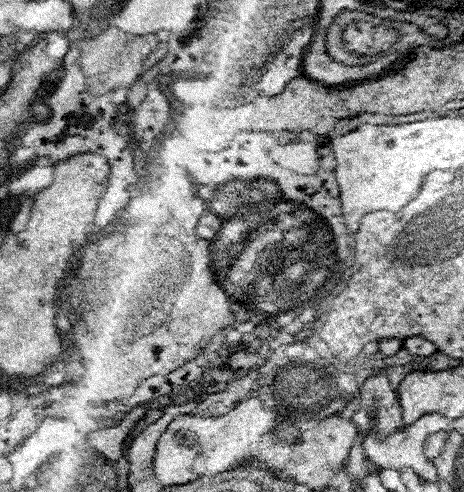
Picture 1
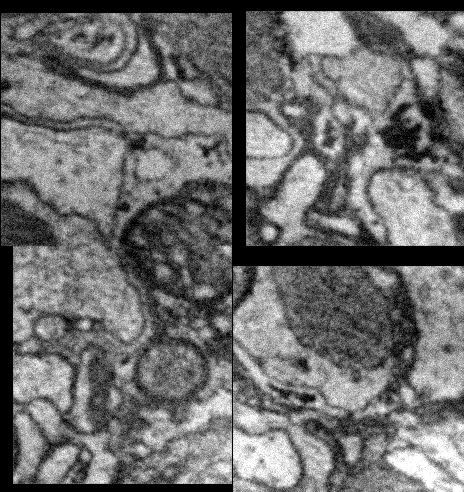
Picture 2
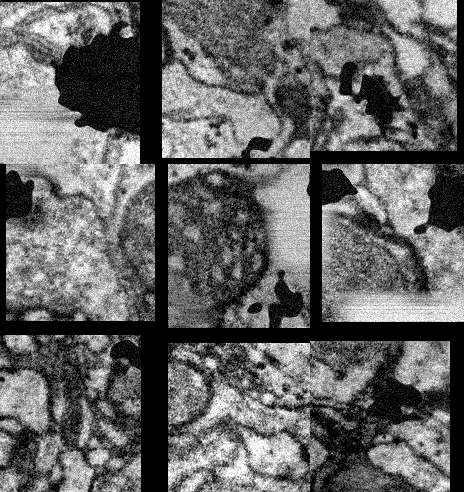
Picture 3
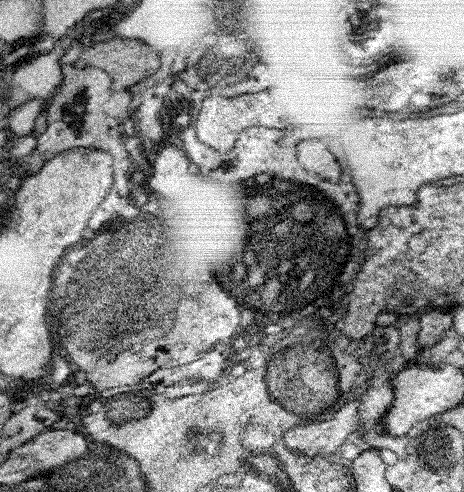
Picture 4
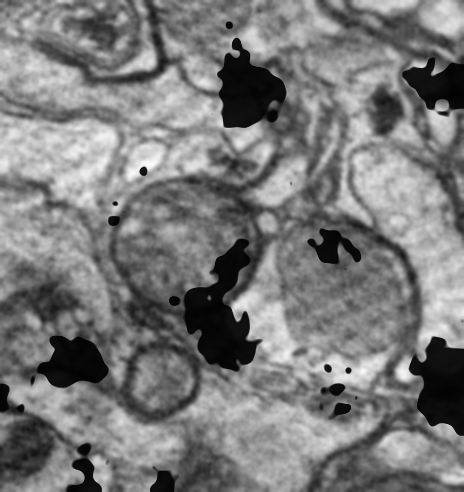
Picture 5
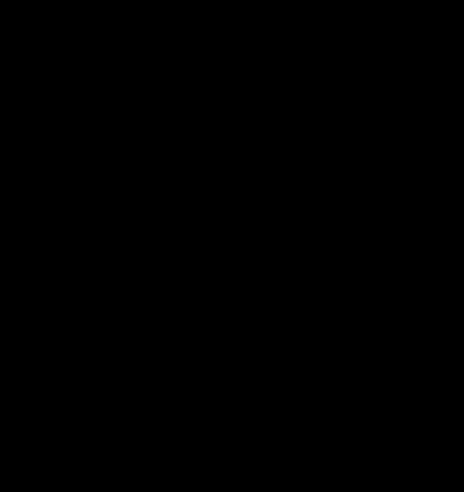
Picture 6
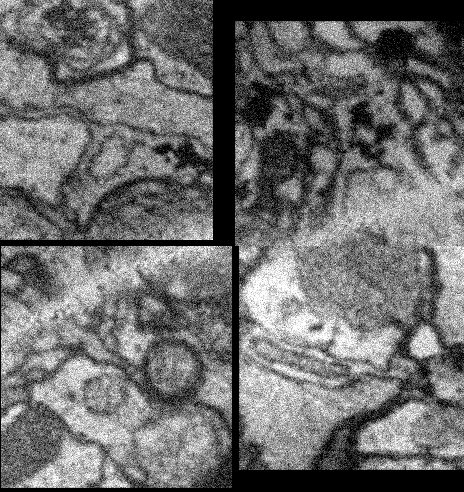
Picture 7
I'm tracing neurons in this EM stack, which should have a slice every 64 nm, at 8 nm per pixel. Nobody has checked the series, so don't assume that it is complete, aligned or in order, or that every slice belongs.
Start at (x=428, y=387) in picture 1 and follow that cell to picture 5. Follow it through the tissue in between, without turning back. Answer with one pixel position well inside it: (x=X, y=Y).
(x=57, y=396)

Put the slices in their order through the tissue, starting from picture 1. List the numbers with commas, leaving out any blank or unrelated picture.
1, 2, 3, 4, 5, 7

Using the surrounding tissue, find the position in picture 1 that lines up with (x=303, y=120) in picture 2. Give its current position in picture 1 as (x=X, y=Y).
(x=180, y=101)

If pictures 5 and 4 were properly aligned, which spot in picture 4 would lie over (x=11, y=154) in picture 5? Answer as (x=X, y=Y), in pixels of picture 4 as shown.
(x=452, y=154)

